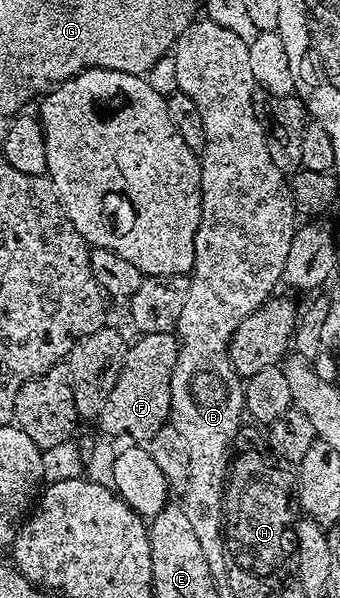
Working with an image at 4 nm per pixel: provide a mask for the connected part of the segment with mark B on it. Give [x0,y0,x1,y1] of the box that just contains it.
[169,17,297,581]

